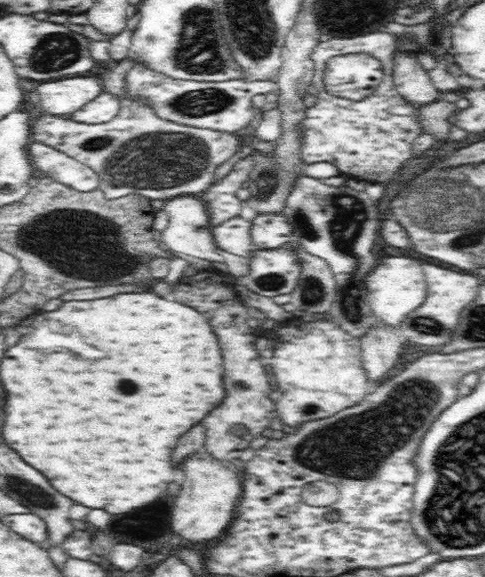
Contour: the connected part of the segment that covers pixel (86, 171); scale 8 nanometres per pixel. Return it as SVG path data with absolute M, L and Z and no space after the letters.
M30 142L26 151L35 174L50 178L80 193L91 192L99 186L99 178L92 168L60 150L39 142Z

